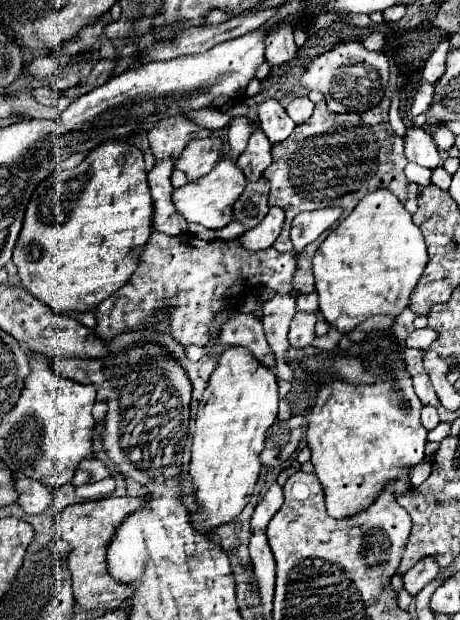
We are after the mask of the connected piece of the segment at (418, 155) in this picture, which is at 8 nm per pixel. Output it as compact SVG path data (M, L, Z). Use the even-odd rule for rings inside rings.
M406 123L406 157L412 163L418 163L428 169L436 169L440 163L438 149L432 141L432 135L426 133L422 127L414 127Z

